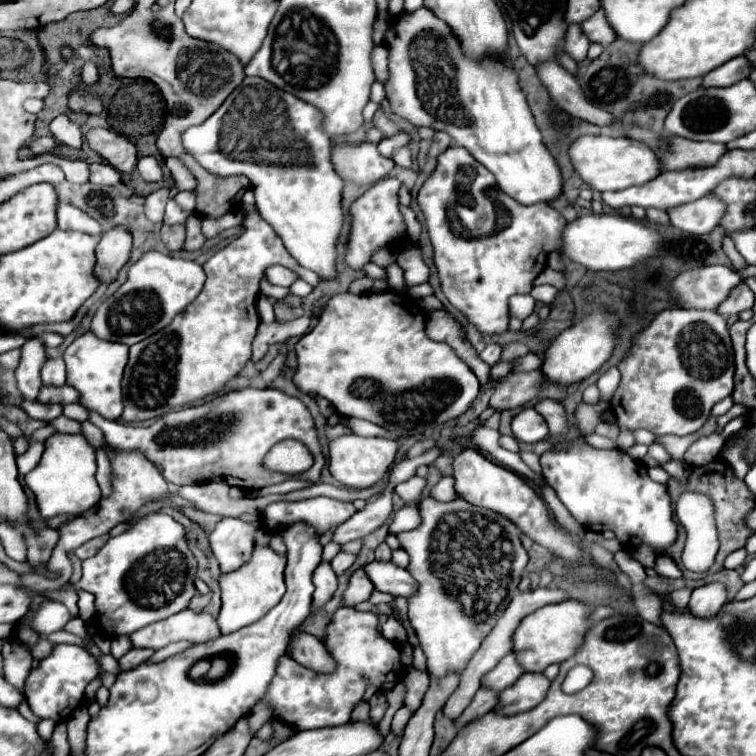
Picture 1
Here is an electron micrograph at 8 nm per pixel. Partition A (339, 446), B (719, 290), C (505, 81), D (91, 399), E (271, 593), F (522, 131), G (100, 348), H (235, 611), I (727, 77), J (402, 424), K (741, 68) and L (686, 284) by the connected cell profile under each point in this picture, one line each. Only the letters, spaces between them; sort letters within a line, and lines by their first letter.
A
B L
C F
D G
E H
I K
J

